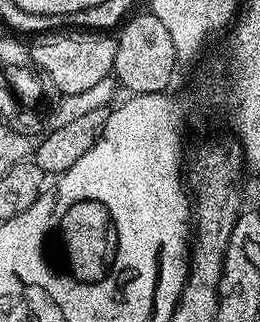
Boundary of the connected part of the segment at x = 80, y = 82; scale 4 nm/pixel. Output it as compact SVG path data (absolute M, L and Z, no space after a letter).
M62 29L38 34L34 39L37 40L27 47L29 58L51 87L53 82L54 89L61 95L84 93L103 81L103 77L113 75L117 40L112 34L92 29Z

